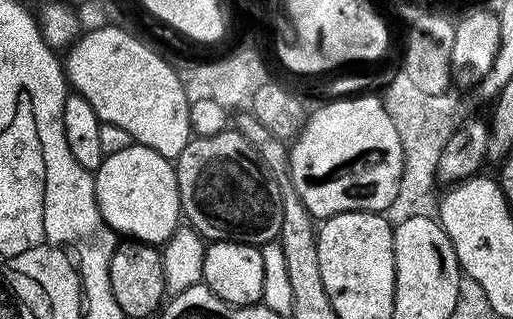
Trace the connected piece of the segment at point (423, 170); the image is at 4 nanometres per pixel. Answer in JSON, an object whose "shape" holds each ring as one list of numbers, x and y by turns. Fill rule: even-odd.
{"shape":[[403,71,397,72,395,78,381,93,385,111,389,111,389,119,393,119,393,127,397,127,397,135,401,135,403,148,403,174,397,187,397,195,385,214,392,226,405,223,405,219,413,219,426,214,432,208,431,183,435,183,439,169,439,160,445,151,445,143,449,143,452,133,456,130,451,114,450,96,444,94,426,94,416,88,412,80]]}

